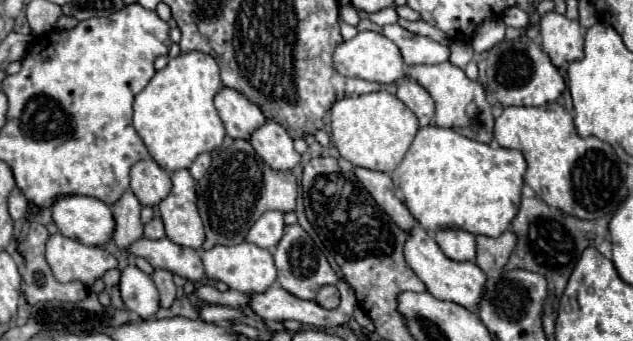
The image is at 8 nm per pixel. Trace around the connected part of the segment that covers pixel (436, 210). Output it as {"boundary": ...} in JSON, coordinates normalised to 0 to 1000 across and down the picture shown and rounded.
{"boundary":[[[662,375],[637,475],[621,504],[624,575],[671,674],[728,669],[744,686],[788,692],[817,633],[833,475],[820,440],[776,434],[725,399],[712,375]]]}

